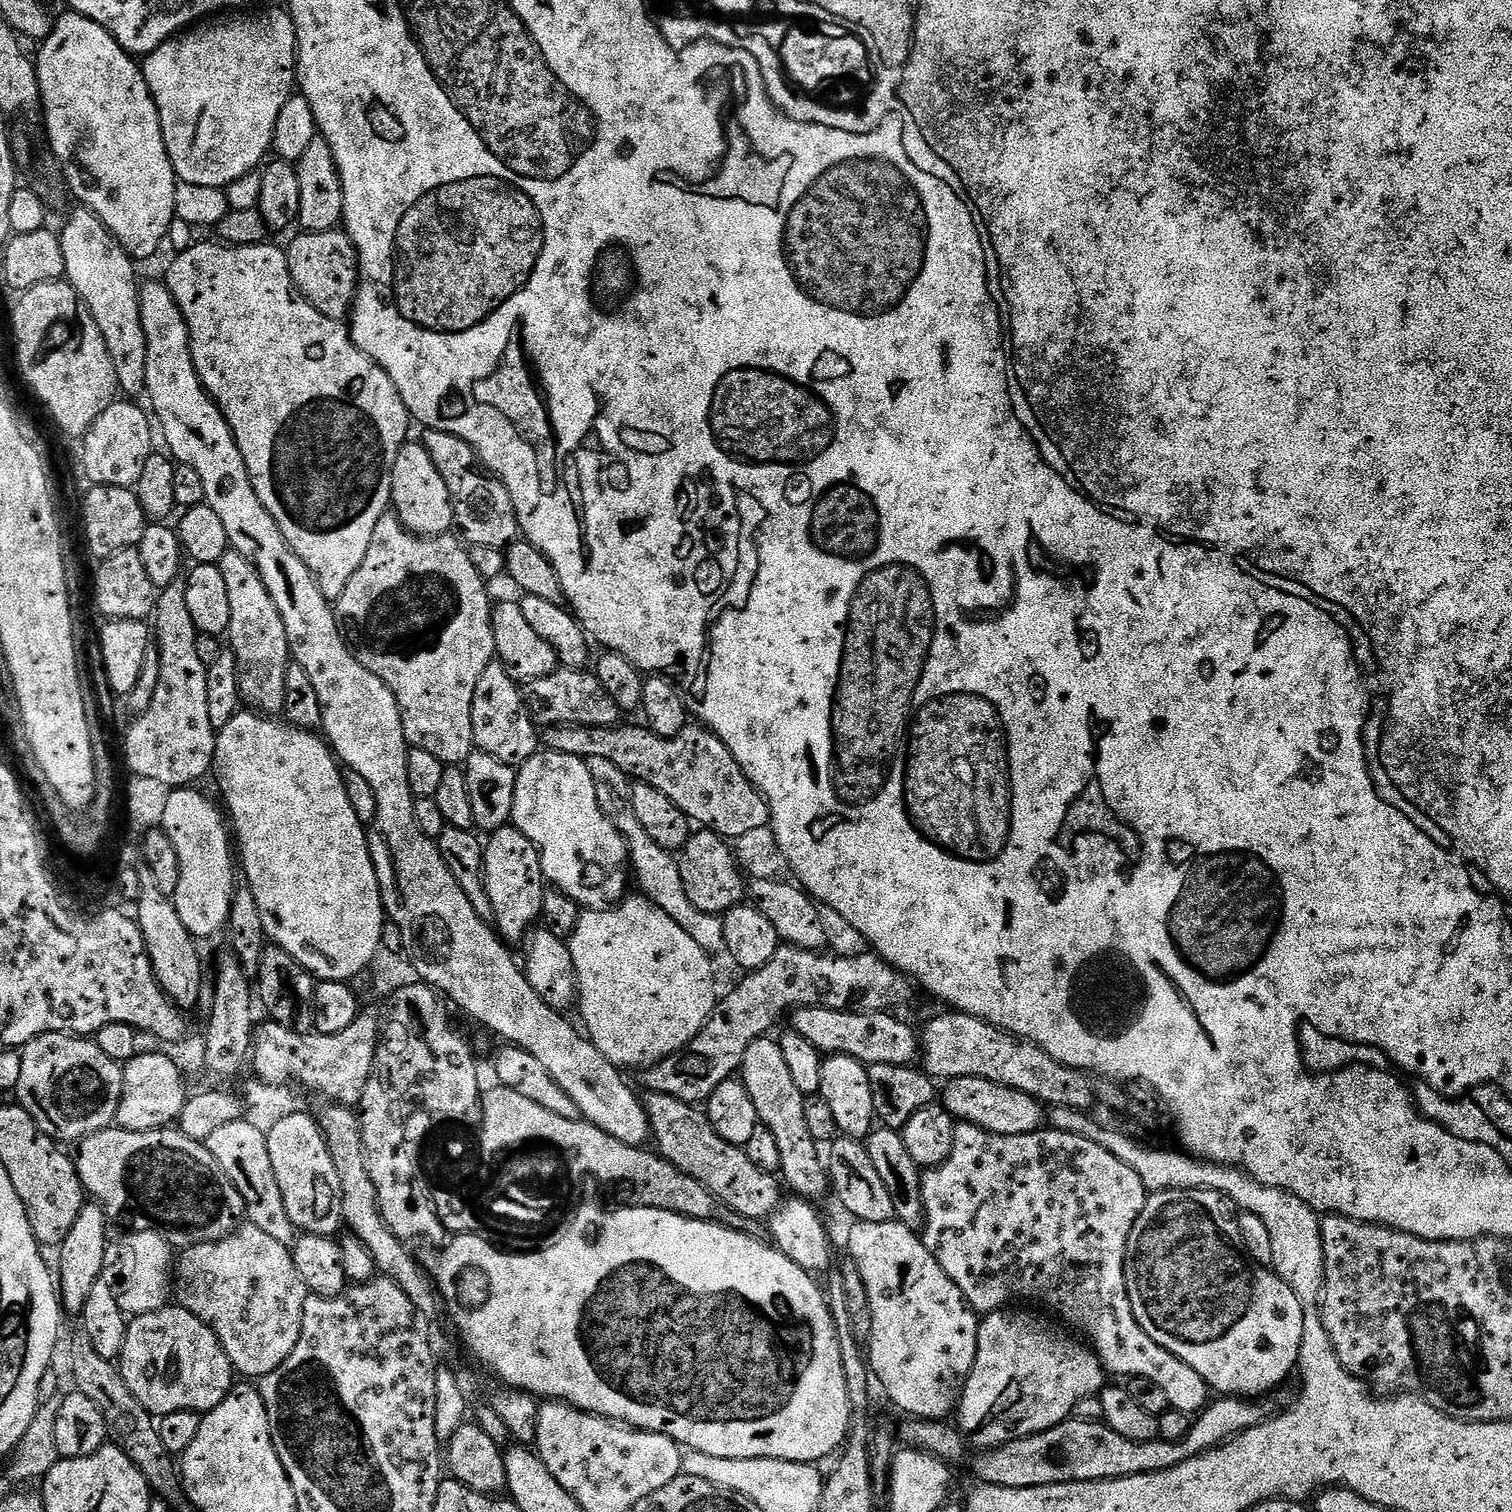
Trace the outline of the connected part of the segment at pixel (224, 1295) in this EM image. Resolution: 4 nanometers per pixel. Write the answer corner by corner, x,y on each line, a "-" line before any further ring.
249,1223
237,1227
221,1240
193,1244
191,1248
183,1249
174,1260
175,1303
212,1329
237,1373
245,1372
253,1378
275,1370
296,1345
305,1299
289,1245
275,1241

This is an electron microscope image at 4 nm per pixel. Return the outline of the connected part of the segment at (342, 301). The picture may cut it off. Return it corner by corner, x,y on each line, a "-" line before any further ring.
343,230
330,232
301,231
286,244
288,273
297,292
326,318
343,321
349,313
353,294
358,286
355,248

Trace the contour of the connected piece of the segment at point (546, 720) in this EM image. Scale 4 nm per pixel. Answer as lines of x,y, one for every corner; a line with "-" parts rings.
557,667
545,676
533,676
523,685
524,707
533,721
540,726
557,724
585,724
610,728
621,723
622,709
602,690
602,682
591,671
584,668

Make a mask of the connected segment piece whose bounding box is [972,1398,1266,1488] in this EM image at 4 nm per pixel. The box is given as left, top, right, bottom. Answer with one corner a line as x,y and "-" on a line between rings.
1216,1398
1216,1401
1201,1414
1197,1420
1191,1421
1188,1433
1181,1440
1147,1440
1134,1442
1130,1438
1122,1438
1114,1429
1103,1422
1091,1424
1088,1420
1069,1418
1063,1424
1055,1424
1044,1432
1036,1432
1032,1436
1020,1436
1001,1448
992,1448
984,1452
972,1464
972,1472
980,1484
997,1484
1007,1488
1033,1488
1034,1486
1050,1486
1051,1484
1069,1484
1070,1482
1086,1482
1087,1480
1113,1480
1116,1476
1135,1478
1143,1472
1161,1472
1167,1468
1181,1464
1194,1456
1216,1448
1226,1440
1232,1439
1237,1432
1244,1432
1248,1427
1259,1424
1265,1419
1266,1411
1260,1402
1248,1398

